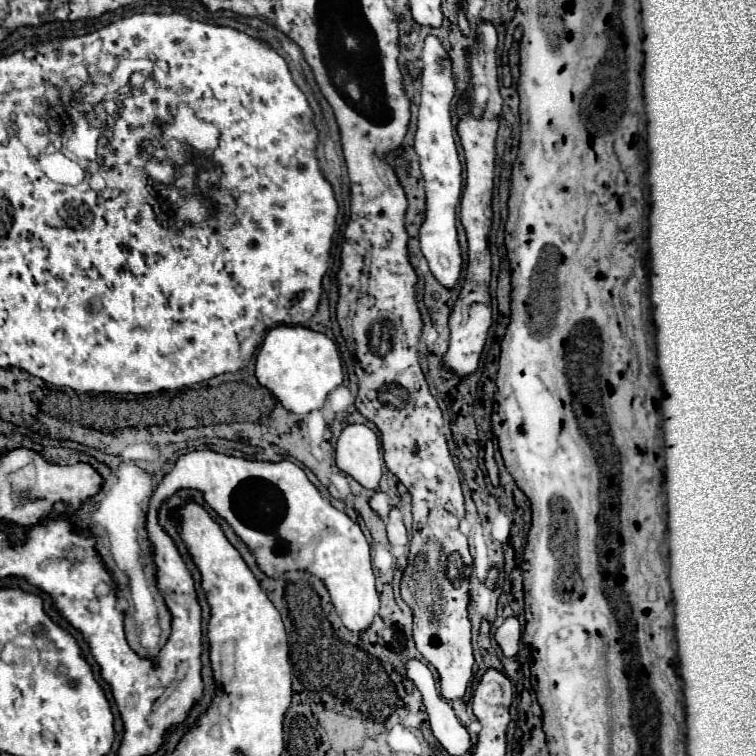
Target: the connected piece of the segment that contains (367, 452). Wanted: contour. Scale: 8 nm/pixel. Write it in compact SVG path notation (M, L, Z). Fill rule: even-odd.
M355 424L347 426L337 440L337 466L359 480L363 487L379 491L383 456L373 430Z

